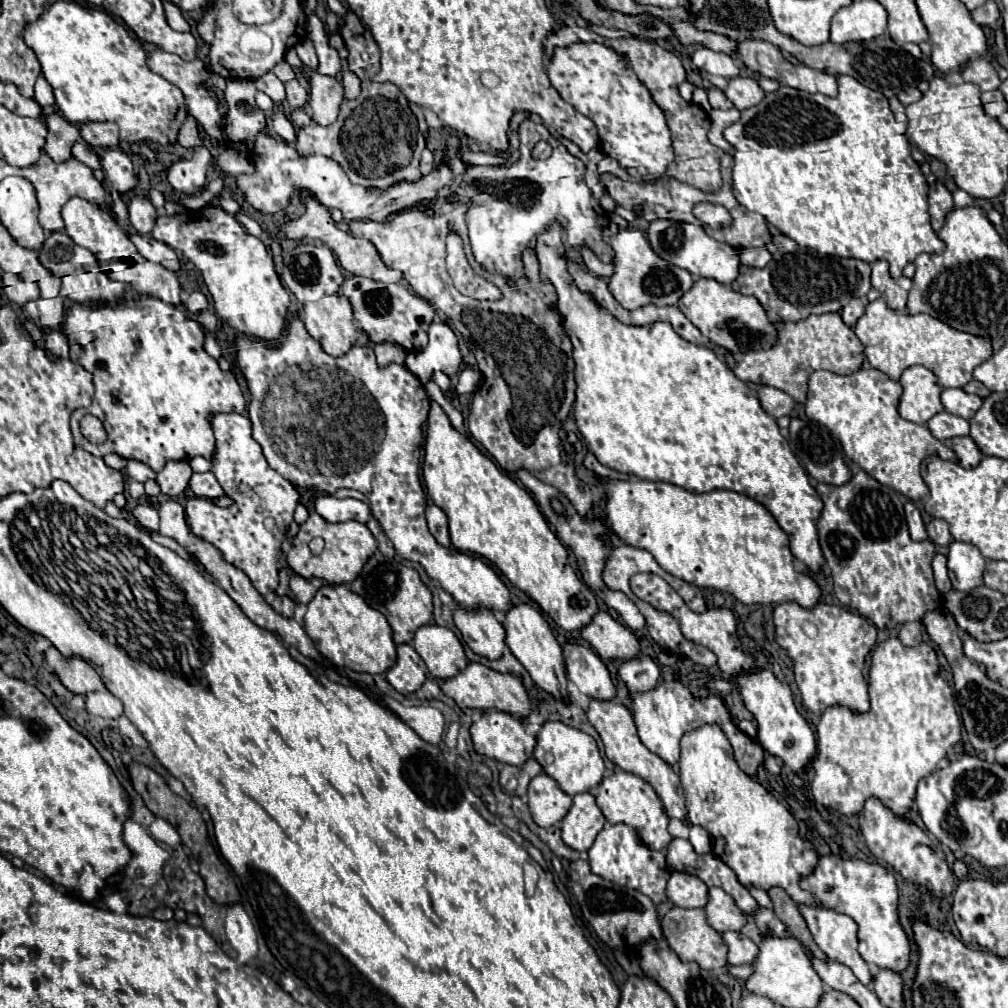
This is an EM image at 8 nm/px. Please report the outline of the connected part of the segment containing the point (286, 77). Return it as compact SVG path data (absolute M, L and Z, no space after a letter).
M280 61L276 67L274 67L274 73L276 73L276 77L280 79L280 81L290 81L290 79L294 79L294 69L286 63L286 61Z

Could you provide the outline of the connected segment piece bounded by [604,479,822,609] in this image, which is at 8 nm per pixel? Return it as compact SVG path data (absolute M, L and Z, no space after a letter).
M628 479L628 481L606 481L604 485L604 493L608 495L608 503L606 503L606 521L610 521L610 527L612 531L626 543L626 545L632 545L632 547L638 547L638 549L646 549L650 551L656 561L660 563L662 569L666 569L668 573L672 573L674 577L680 577L688 583L694 583L698 587L710 587L710 589L716 589L716 591L726 591L730 595L734 595L738 601L746 603L746 605L756 605L756 603L764 603L764 605L770 605L770 603L798 603L800 607L804 609L812 609L820 603L820 597L822 597L822 589L818 585L818 581L814 577L810 577L808 573L798 573L794 569L794 555L788 547L788 537L786 537L786 531L776 523L776 519L772 517L772 513L758 501L750 499L748 495L740 495L736 491L710 491L710 493L704 493L704 495L698 495L698 493L690 493L682 487L676 487L676 485L670 485L670 483L662 483L662 481L642 481L642 479Z

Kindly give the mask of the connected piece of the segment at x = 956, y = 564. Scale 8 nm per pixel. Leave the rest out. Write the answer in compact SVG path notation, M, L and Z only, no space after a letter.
M960 541L950 543L948 573L954 589L970 591L974 587L980 587L984 565L986 565L986 559L982 557L976 545L960 543Z

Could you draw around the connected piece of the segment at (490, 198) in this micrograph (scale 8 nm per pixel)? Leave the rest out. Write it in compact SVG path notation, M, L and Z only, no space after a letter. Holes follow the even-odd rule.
M534 119L524 121L520 125L520 161L516 165L510 169L472 165L462 175L460 187L474 203L466 215L474 259L488 271L498 271L506 277L518 279L522 275L520 255L528 247L530 239L542 233L546 225L560 223L564 227L566 245L586 245L598 255L600 261L610 263L614 259L614 251L602 239L606 211L588 189L584 173L584 163L560 141L556 141L542 123ZM542 139L552 145L552 155L546 159L550 163L542 163L540 159L532 157L534 145Z

